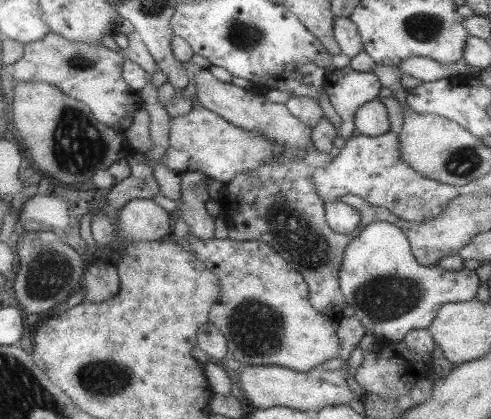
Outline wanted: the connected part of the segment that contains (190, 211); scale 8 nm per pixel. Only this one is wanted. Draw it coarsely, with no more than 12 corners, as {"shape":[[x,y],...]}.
{"shape":[[180,172],[182,205],[175,218],[189,235],[214,237],[215,217],[202,172]]}

